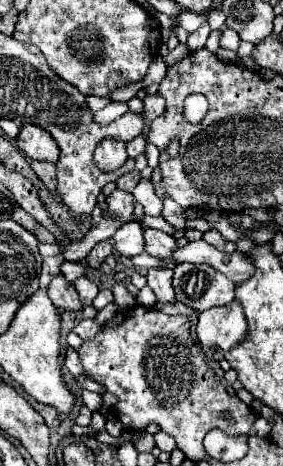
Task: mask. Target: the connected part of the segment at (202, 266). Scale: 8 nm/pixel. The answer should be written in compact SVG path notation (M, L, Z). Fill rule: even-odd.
M181 263L173 271L173 291L177 301L195 311L233 301L235 283L207 263Z

